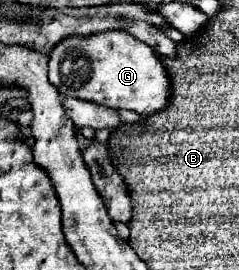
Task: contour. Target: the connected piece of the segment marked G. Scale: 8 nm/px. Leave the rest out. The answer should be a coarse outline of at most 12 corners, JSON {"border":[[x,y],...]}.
{"border":[[128,32],[50,52],[62,96],[142,116],[168,106],[154,50]]}

